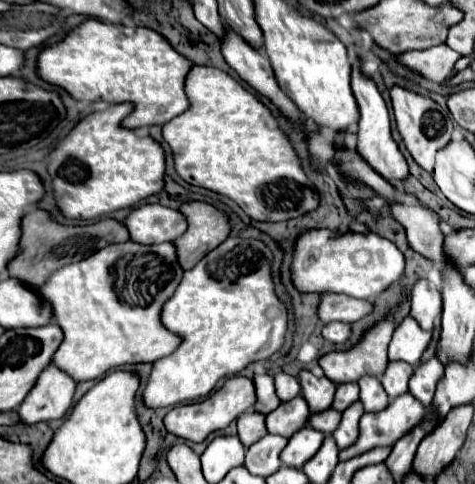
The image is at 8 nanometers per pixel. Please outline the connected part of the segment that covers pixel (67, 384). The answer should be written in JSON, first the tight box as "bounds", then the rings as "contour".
{"bounds":[17,364,75,426],"contour":[[[53,364],[39,374],[35,386],[27,394],[25,402],[17,408],[19,422],[31,426],[45,420],[59,420],[71,408],[75,392],[75,380]]]}

